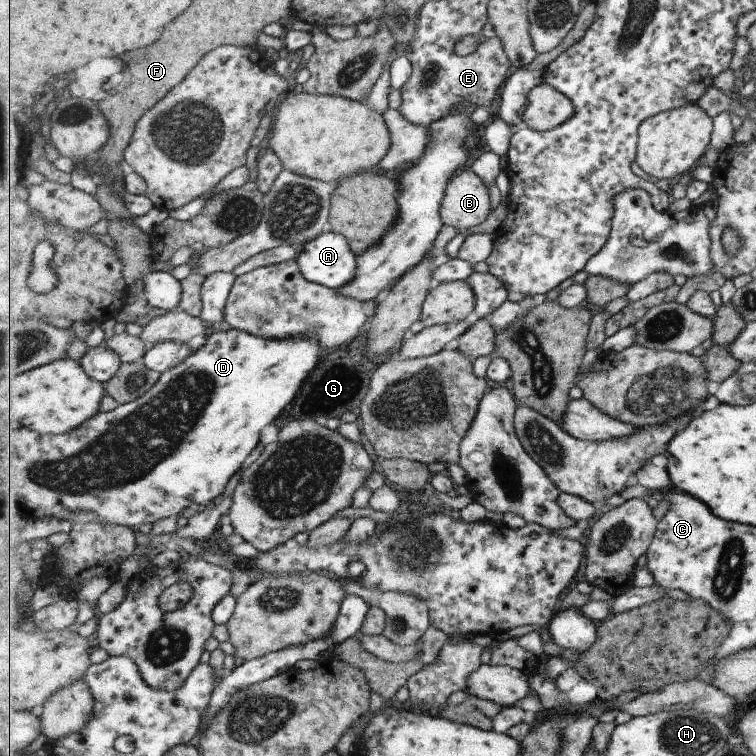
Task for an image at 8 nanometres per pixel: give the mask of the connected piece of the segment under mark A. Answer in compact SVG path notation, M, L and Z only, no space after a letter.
M331 231L300 246L295 259L309 282L336 290L354 281L358 269L358 255L351 250L347 237Z

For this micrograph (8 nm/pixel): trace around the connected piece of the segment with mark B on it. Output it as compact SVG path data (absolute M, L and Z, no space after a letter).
M464 170L457 176L451 178L447 184L447 192L439 210L441 223L452 226L458 231L469 232L474 226L483 224L493 209L493 195L489 192L487 185L471 170Z

